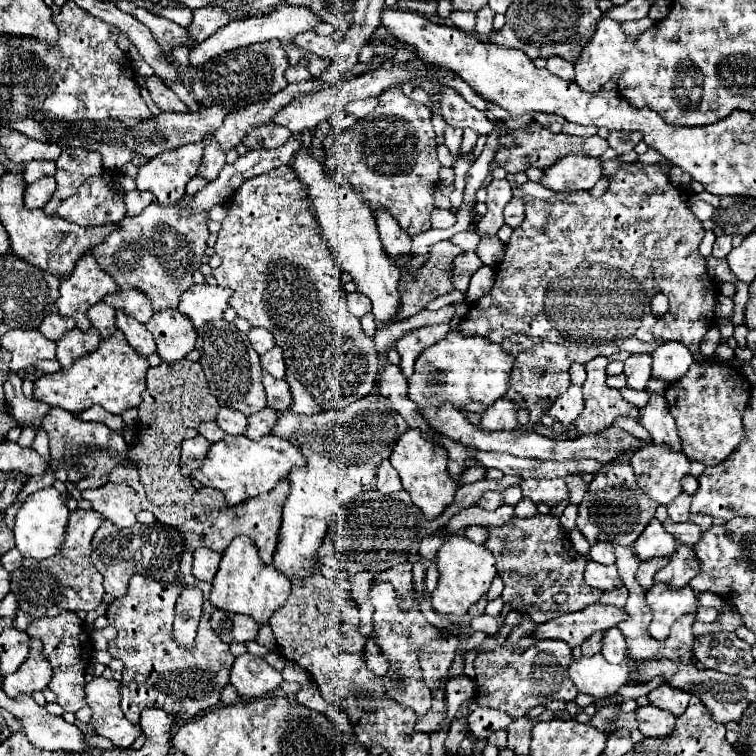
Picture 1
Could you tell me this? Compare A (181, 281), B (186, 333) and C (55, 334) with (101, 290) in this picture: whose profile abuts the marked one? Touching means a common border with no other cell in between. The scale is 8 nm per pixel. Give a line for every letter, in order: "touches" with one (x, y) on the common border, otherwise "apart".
A: touches (104, 270)
B: apart
C: touches (68, 316)

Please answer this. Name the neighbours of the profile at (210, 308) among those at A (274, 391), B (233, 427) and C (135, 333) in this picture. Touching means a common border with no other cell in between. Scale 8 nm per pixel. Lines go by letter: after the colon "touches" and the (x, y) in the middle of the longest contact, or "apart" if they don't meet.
A: apart
B: apart
C: apart

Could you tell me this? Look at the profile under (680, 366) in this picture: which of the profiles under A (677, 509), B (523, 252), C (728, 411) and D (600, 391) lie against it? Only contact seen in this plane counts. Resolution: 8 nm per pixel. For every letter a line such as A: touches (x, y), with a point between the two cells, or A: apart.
A: apart
B: touches (679, 342)
C: touches (682, 375)
D: apart

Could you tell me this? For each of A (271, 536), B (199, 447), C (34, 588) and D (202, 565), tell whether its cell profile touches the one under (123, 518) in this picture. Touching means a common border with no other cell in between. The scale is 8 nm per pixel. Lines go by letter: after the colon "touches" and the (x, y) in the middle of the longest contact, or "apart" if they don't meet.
A: touches (132, 488)
B: apart
C: touches (97, 514)
D: apart

